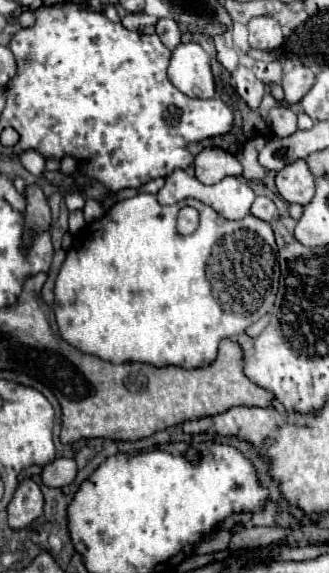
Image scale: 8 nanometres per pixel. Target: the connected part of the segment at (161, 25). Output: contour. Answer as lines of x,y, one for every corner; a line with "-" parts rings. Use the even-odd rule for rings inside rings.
160,17
158,23
156,23
156,33
158,37
162,39
162,43
168,47
168,49
174,49
178,43
180,43
180,27
174,19
170,17

